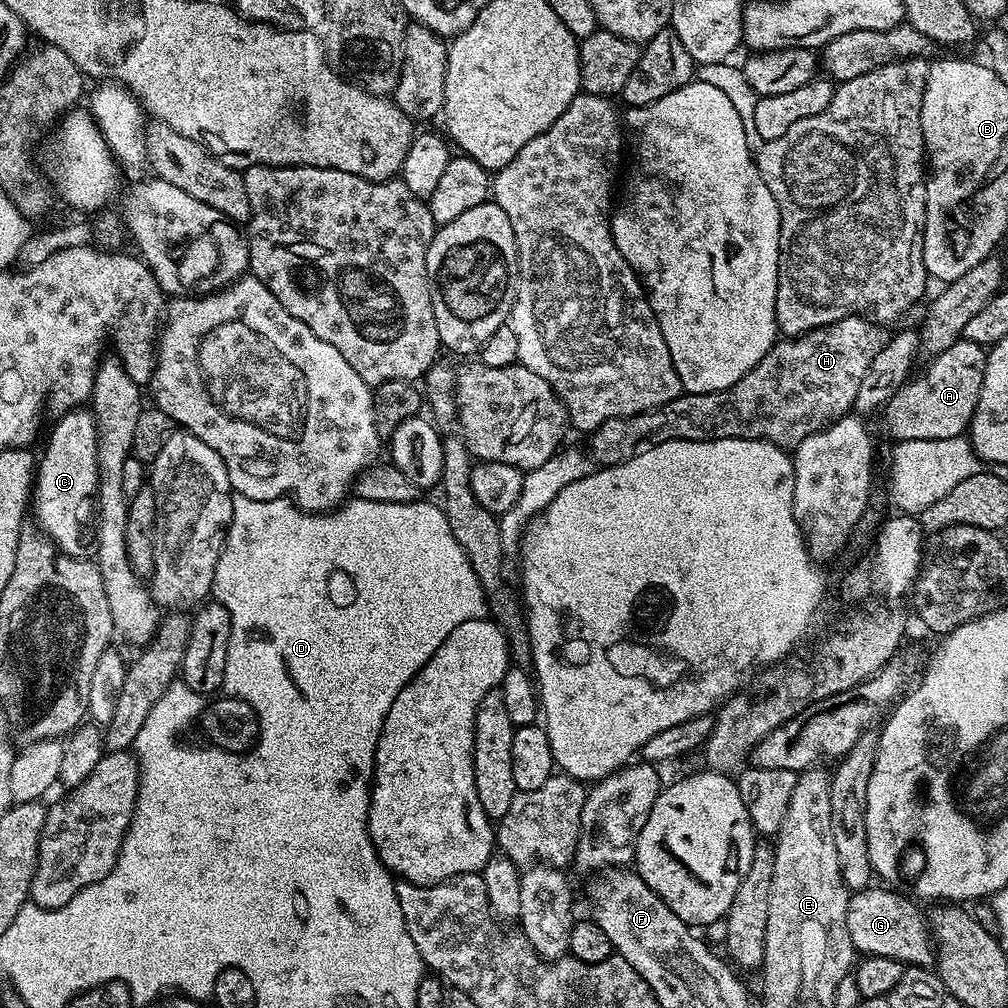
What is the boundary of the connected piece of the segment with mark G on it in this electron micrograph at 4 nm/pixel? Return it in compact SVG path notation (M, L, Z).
M869 886L848 897L846 930L850 930L850 942L857 953L865 956L894 958L906 966L928 966L934 960L934 948L930 943L930 924L915 908L911 899L891 892L888 886Z

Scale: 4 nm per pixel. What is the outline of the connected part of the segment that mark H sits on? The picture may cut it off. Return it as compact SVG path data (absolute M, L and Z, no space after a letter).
M857 314L855 316L847 316L833 324L828 324L824 328L814 328L802 336L777 339L772 349L762 358L762 362L758 362L758 366L754 366L754 370L750 370L742 378L738 378L738 382L734 382L734 386L730 386L726 390L718 390L710 394L694 394L693 392L688 392L687 394L681 394L678 399L671 400L670 403L662 405L661 408L602 422L602 426L598 426L596 431L591 433L590 440L592 440L592 448L590 447L590 455L596 461L597 465L600 466L625 464L626 462L630 462L630 458L638 458L638 454L642 454L662 442L670 442L671 440L721 440L722 438L768 440L772 444L777 444L779 448L795 450L802 442L802 438L806 438L810 434L822 430L826 425L838 419L838 417L847 416L855 409L856 399L858 398L858 386L862 386L862 378L865 376L866 370L870 370L870 362L874 362L874 354L878 354L878 350L882 350L882 346L886 346L889 335L890 332L887 327L877 326L871 319Z

